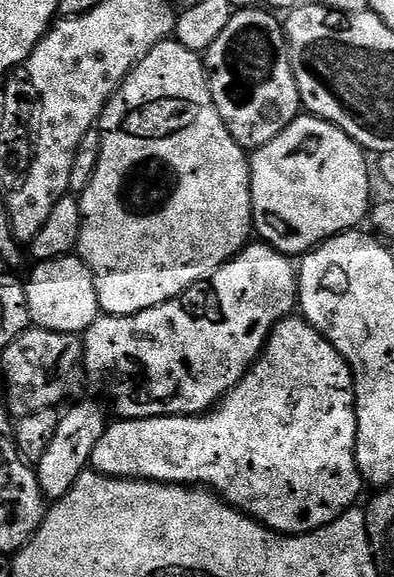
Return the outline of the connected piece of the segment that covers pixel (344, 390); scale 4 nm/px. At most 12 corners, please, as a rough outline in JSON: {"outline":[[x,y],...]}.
{"outline":[[302,316],[197,417],[108,424],[90,468],[206,487],[274,531],[365,489],[355,374]]}

